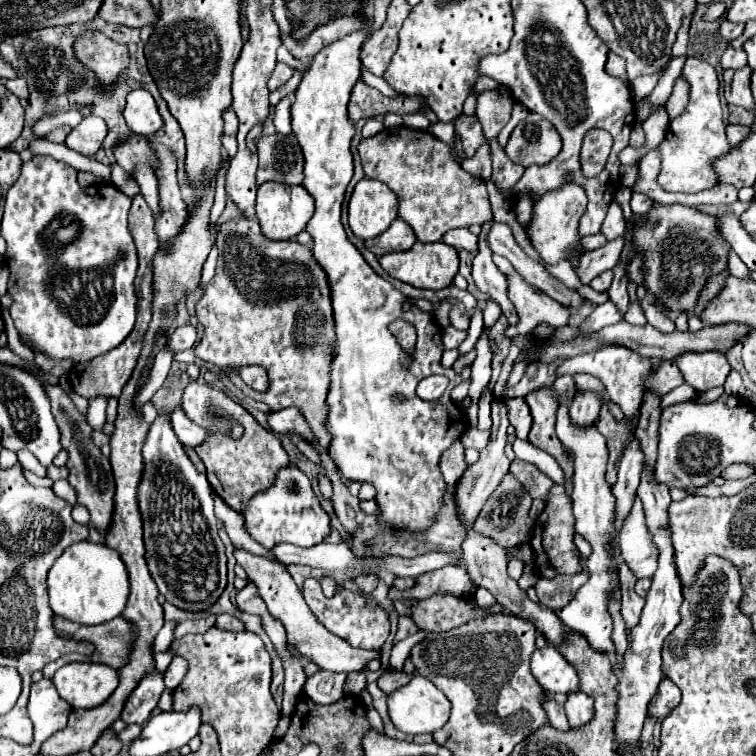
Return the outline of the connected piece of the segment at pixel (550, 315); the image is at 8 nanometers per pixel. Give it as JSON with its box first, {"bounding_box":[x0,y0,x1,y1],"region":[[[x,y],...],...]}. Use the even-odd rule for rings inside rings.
{"bounding_box":[494,256,568,338],"region":[[[494,256],[498,270],[508,278],[508,298],[514,304],[520,322],[505,331],[505,335],[514,338],[518,334],[528,334],[536,324],[550,324],[550,326],[566,326],[568,322],[568,308],[560,306],[556,300],[548,298],[548,294],[536,290],[532,284],[524,282],[520,274],[512,268],[512,264],[504,256]]]}

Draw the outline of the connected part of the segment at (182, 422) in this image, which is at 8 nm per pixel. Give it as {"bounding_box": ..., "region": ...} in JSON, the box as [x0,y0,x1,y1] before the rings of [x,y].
{"bounding_box":[170,408,210,450],"region":[[[176,408],[176,410],[170,414],[170,422],[172,422],[172,428],[174,428],[178,440],[180,440],[186,448],[190,448],[190,450],[194,450],[196,446],[200,446],[200,442],[204,442],[204,440],[210,436],[208,430],[204,430],[204,428],[198,426],[198,424],[194,424],[192,420],[188,420],[188,418],[184,416],[182,408]]]}

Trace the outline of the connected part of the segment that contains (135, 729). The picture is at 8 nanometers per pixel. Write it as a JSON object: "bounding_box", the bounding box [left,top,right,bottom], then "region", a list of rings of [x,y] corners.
{"bounding_box":[118,724,142,744],"region":[[[138,724],[128,725],[118,734],[118,737],[123,744],[128,744],[136,739],[141,734],[141,731],[142,726]]]}

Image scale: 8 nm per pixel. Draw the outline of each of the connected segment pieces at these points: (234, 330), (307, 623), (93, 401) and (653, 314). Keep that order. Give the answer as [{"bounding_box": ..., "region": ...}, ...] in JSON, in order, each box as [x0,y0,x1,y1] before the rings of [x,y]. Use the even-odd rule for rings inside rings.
[{"bounding_box":[196,216,336,448],"region":[[[244,216],[224,224],[218,230],[216,248],[218,248],[216,274],[208,282],[202,298],[196,302],[196,316],[204,328],[204,334],[196,344],[196,356],[206,362],[212,362],[218,368],[248,364],[264,366],[270,378],[270,388],[264,394],[254,392],[240,378],[230,380],[246,396],[268,404],[270,410],[284,410],[288,406],[296,406],[304,414],[308,426],[312,426],[320,445],[327,448],[330,444],[330,434],[324,426],[324,420],[326,420],[326,394],[330,386],[328,368],[332,362],[336,336],[330,306],[330,288],[324,270],[314,262],[312,252],[306,246],[294,240],[284,242],[270,240],[262,234],[258,220],[248,220]]]},{"bounding_box":[234,550,380,672],"region":[[[234,550],[234,556],[236,556],[236,562],[246,570],[248,580],[256,584],[256,588],[258,588],[262,600],[264,600],[266,606],[268,606],[268,612],[272,614],[272,618],[276,618],[276,620],[280,620],[280,622],[284,624],[288,644],[290,644],[294,650],[298,650],[302,656],[310,658],[314,664],[318,664],[320,668],[330,670],[330,672],[362,670],[364,664],[366,664],[370,658],[380,658],[378,652],[352,648],[348,642],[344,642],[342,638],[338,638],[338,636],[334,636],[332,632],[328,632],[328,630],[316,620],[316,616],[310,612],[308,604],[304,602],[302,592],[300,592],[298,586],[294,584],[292,576],[286,572],[286,566],[284,566],[284,564],[272,562],[272,560],[264,558],[264,556],[248,554],[248,552],[244,552],[244,550]]]},{"bounding_box":[86,396,106,430],"region":[[[96,396],[96,398],[90,398],[88,402],[88,412],[86,412],[86,418],[88,418],[88,424],[94,428],[94,430],[102,430],[104,422],[106,422],[106,396]]]},{"bounding_box":[641,294,676,334],"region":[[[647,294],[641,302],[641,306],[648,324],[664,334],[673,332],[676,329],[675,323],[668,316],[664,315],[657,306],[654,298]]]}]

